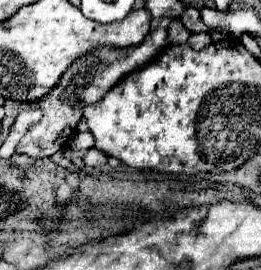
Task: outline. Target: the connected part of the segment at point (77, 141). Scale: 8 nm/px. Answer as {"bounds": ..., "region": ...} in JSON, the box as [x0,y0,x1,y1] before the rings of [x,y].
{"bounds":[70,131,94,151],"region":[[[76,131],[74,135],[72,135],[72,141],[70,141],[70,149],[74,149],[74,151],[88,151],[88,149],[92,149],[94,147],[94,137],[92,137],[92,133],[90,131]]]}

